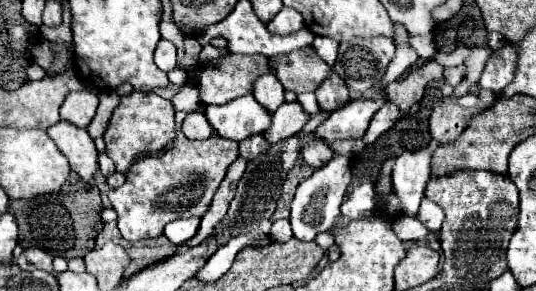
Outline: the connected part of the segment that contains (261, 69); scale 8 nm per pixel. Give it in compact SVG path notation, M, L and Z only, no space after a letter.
M228 53L214 63L202 65L196 85L204 105L224 105L252 91L254 81L268 73L268 57Z

